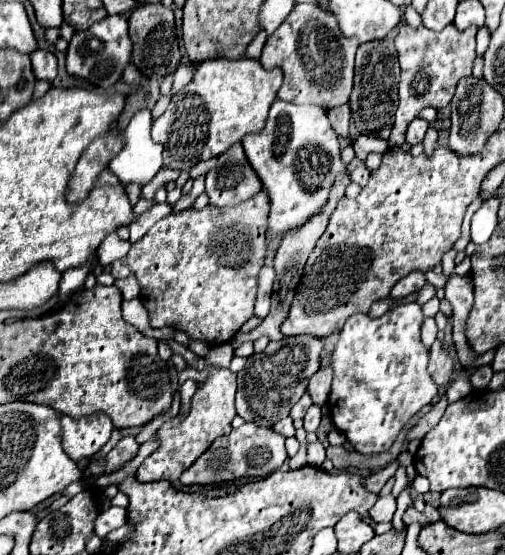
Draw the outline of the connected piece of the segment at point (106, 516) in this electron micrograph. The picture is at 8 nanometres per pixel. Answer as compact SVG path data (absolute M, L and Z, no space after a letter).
M111 505L109 509L105 509L105 511L101 511L97 515L97 519L95 519L95 535L99 539L105 539L109 531L125 525L125 521L127 521L127 509Z

